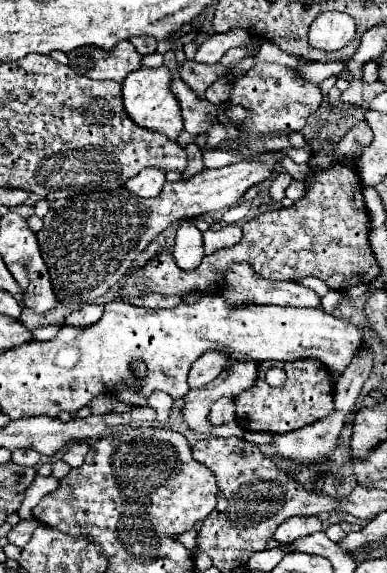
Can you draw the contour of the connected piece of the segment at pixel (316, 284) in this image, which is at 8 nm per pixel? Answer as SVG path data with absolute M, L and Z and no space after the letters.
M300 279L300 281L296 281L296 283L300 283L300 285L304 285L304 287L308 287L308 289L312 289L314 293L318 293L320 297L324 297L330 289L326 287L326 283L322 281L322 279Z

